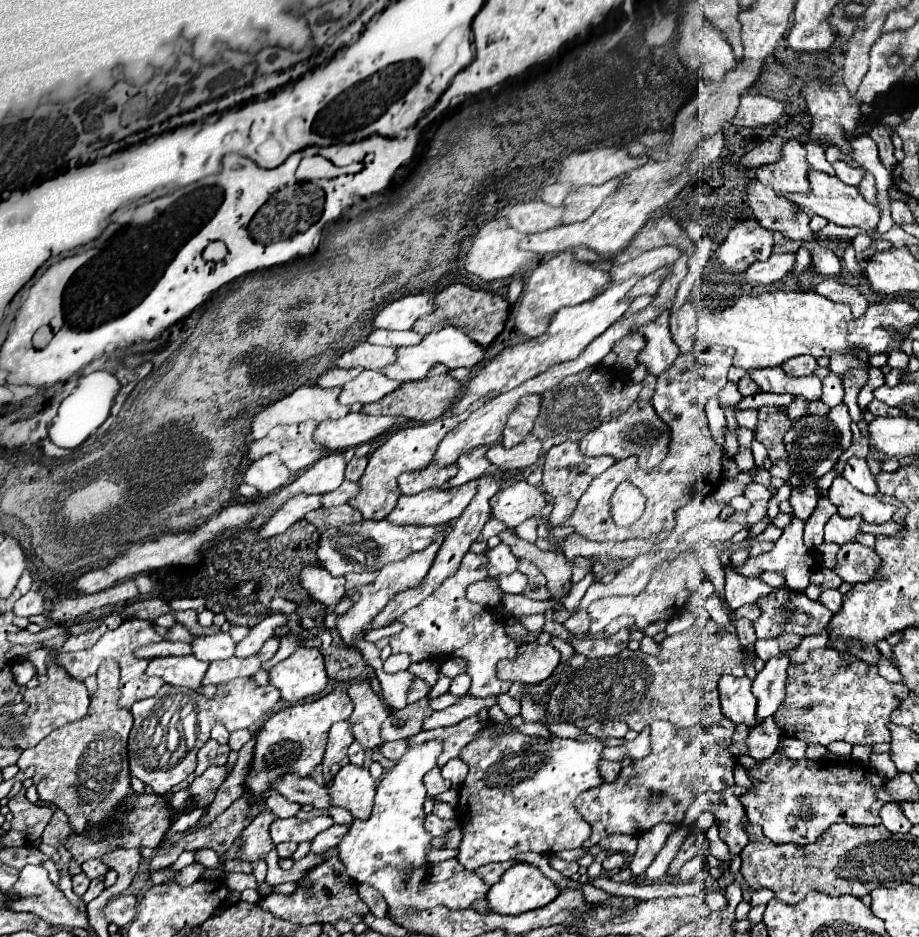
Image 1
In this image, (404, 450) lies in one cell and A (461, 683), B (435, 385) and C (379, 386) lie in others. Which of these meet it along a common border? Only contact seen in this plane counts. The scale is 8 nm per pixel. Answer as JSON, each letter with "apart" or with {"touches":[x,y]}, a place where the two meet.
{"A":"apart","B":{"touches":[431,420]},"C":"apart"}

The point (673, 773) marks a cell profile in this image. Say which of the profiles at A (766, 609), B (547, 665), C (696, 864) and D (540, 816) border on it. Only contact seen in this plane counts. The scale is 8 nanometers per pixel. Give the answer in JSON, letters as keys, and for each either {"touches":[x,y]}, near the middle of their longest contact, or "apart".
{"A":"apart","B":"apart","C":"apart","D":{"touches":[581,815]}}

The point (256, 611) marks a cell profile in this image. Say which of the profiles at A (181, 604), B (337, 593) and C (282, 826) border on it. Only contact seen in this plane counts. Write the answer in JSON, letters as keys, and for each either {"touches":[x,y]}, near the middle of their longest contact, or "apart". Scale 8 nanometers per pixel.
{"A":{"touches":[190,597]},"B":{"touches":[305,588]},"C":"apart"}

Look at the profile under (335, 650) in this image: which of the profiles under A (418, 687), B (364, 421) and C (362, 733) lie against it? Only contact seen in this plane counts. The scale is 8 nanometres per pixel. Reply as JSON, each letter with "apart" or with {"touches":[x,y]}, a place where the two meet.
{"A":"apart","B":"apart","C":{"touches":[370,687]}}

